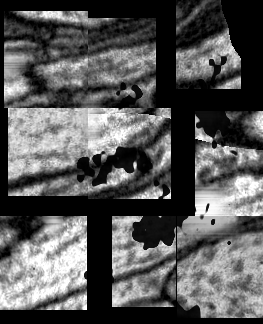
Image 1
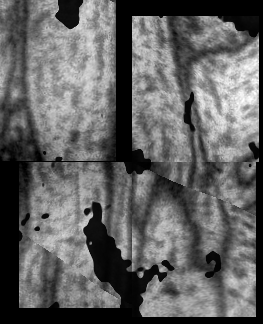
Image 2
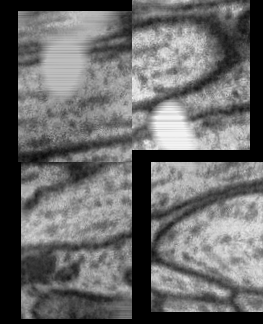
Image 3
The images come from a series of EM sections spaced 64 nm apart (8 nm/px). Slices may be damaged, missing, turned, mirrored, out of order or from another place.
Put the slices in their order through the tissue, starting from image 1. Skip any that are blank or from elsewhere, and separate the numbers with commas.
1, 3, 2

